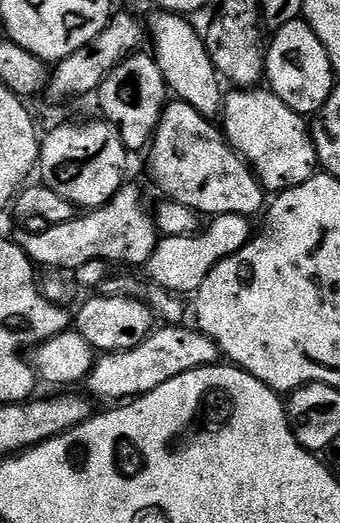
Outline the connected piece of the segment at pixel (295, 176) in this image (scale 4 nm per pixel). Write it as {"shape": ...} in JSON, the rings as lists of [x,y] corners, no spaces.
{"shape":[[[261,87],[233,91],[230,97],[228,94],[224,98],[224,117],[224,136],[230,146],[249,162],[266,190],[293,189],[311,180],[318,172],[317,148],[313,145],[306,118],[287,107],[273,92]]]}

